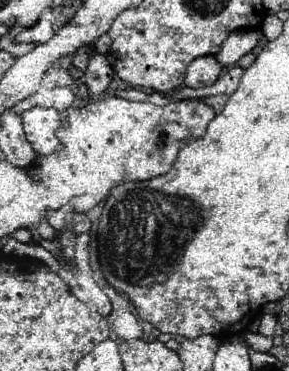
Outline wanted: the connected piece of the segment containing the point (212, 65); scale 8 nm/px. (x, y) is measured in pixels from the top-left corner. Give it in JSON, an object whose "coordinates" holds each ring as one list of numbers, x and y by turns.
{"coordinates":[[203,55,197,57,189,69,187,69,187,77,185,77,185,85,187,87,205,87,215,83,223,73,223,65,217,61,215,55]]}

